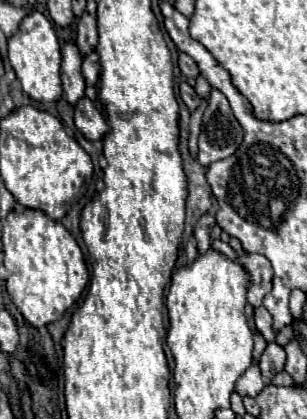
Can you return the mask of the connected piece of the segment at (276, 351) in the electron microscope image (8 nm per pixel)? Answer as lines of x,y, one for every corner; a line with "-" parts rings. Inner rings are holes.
276,343
268,345
262,353
262,359
260,359
260,371
262,371
262,377
266,381
272,381
274,375
278,375
280,371
284,371
284,363
286,363
286,353
282,347
278,347

